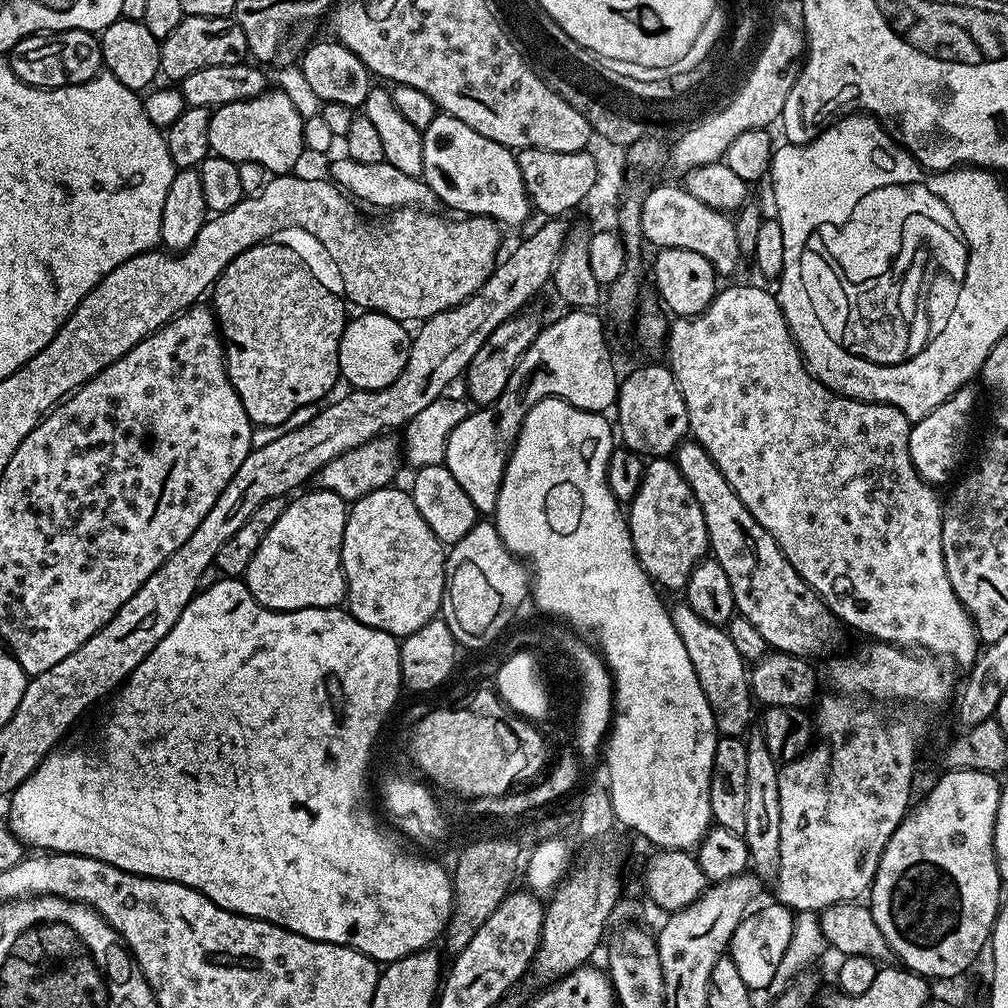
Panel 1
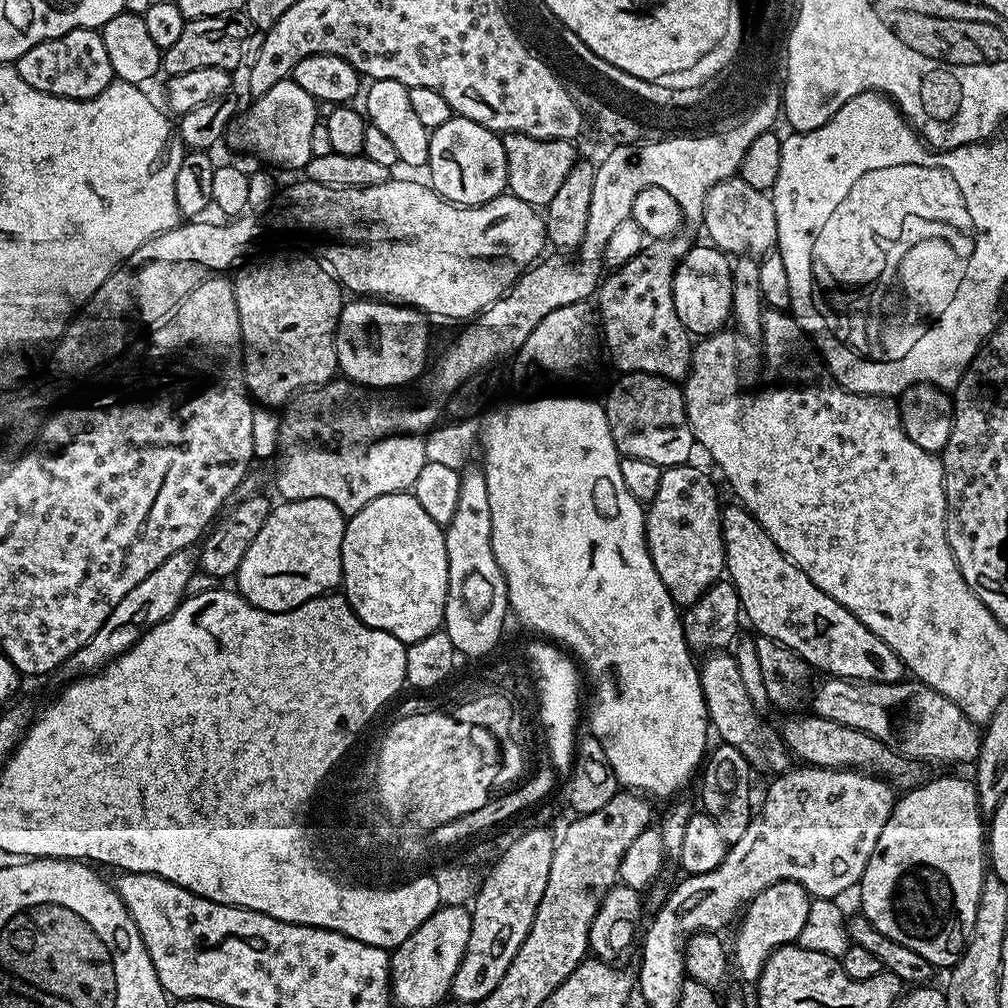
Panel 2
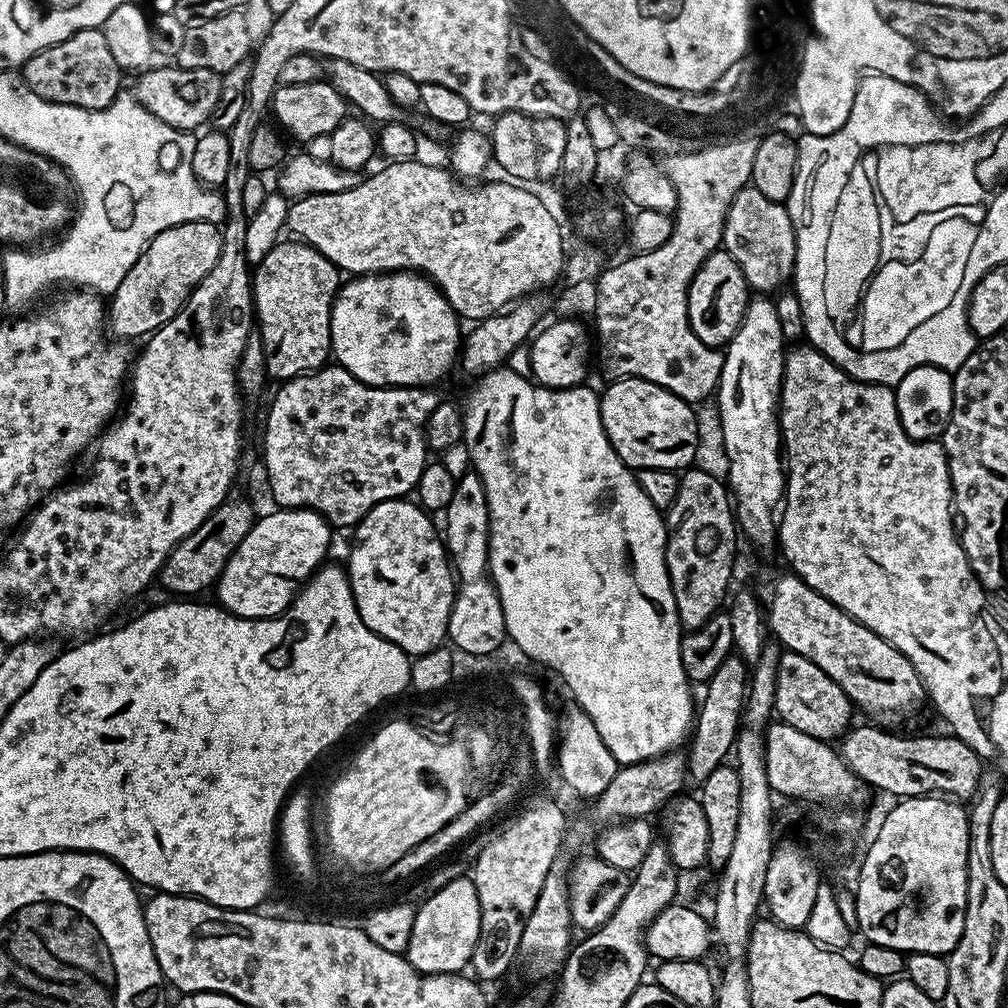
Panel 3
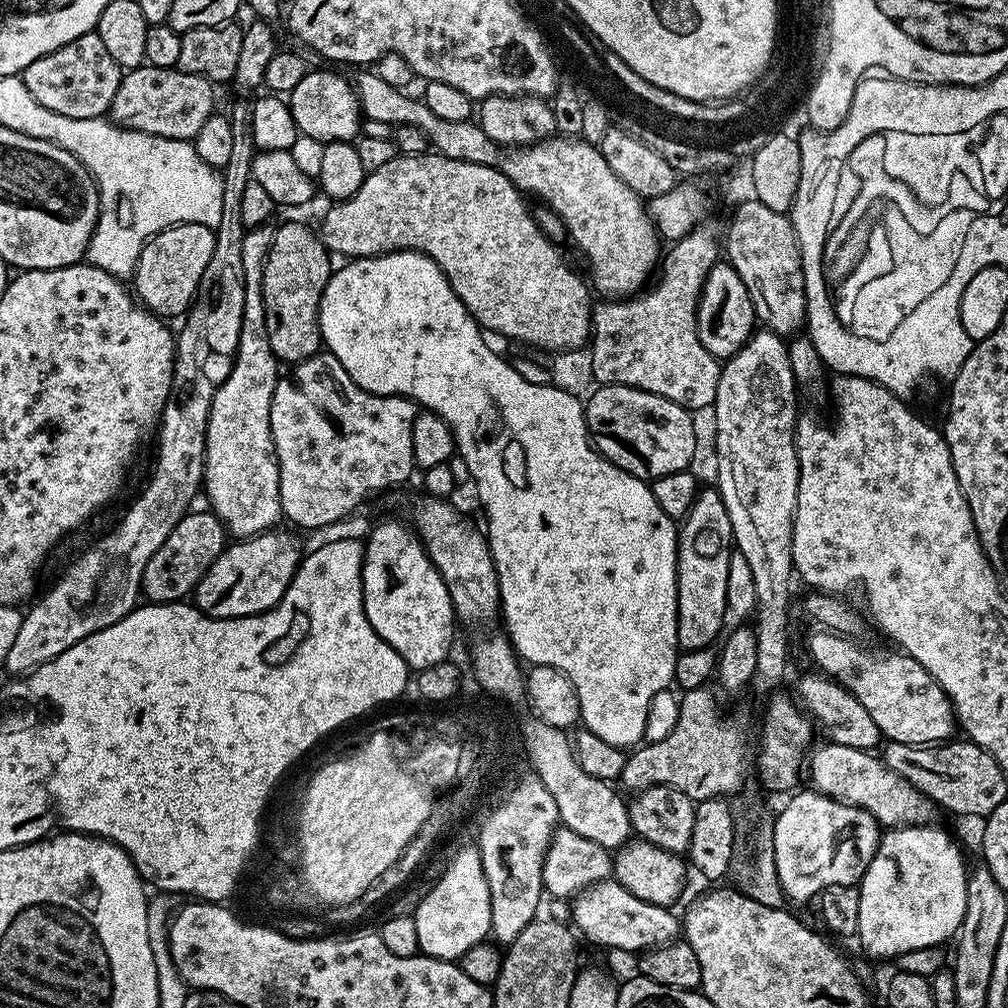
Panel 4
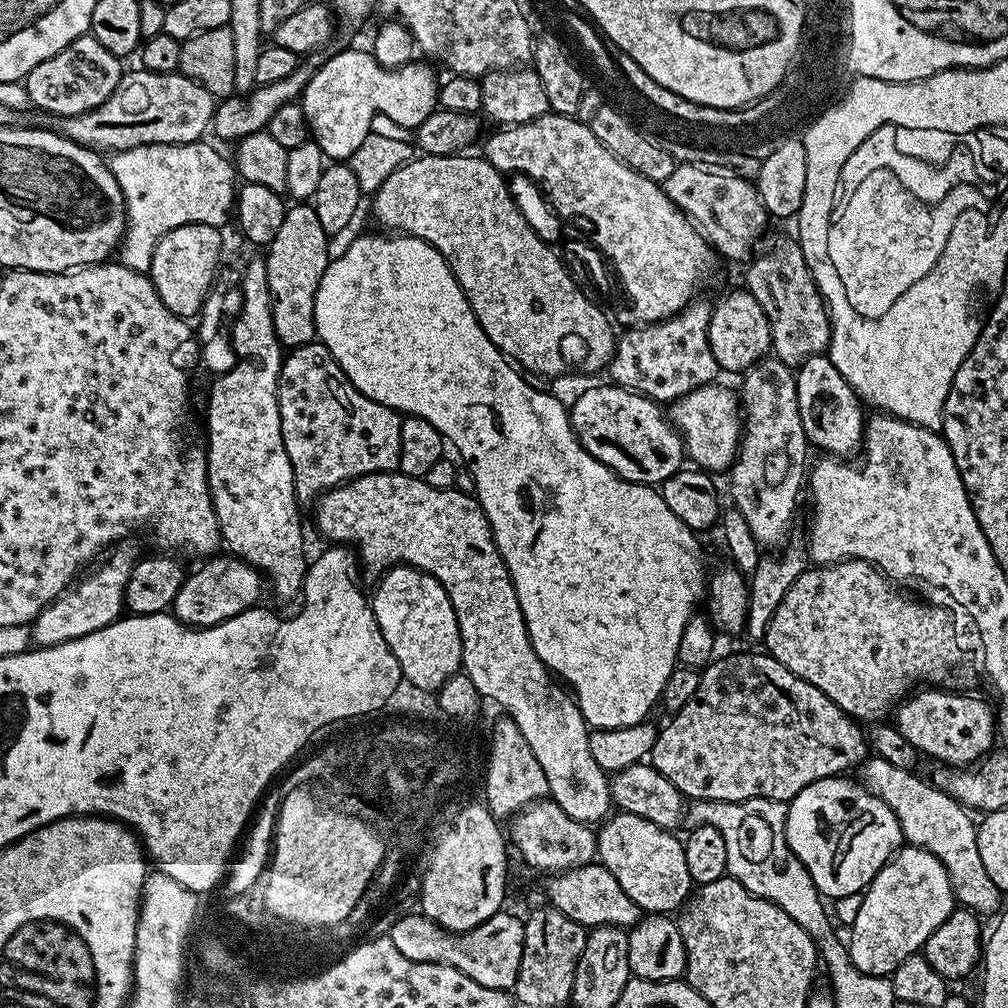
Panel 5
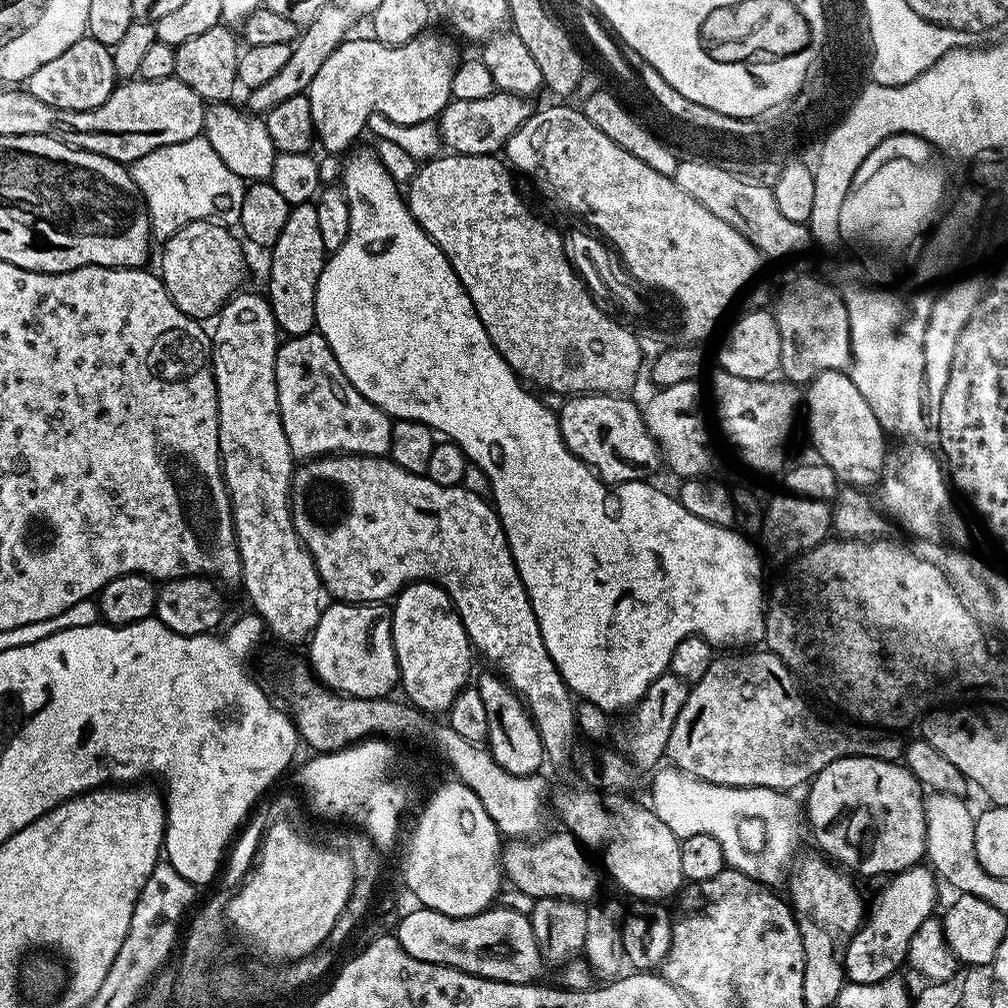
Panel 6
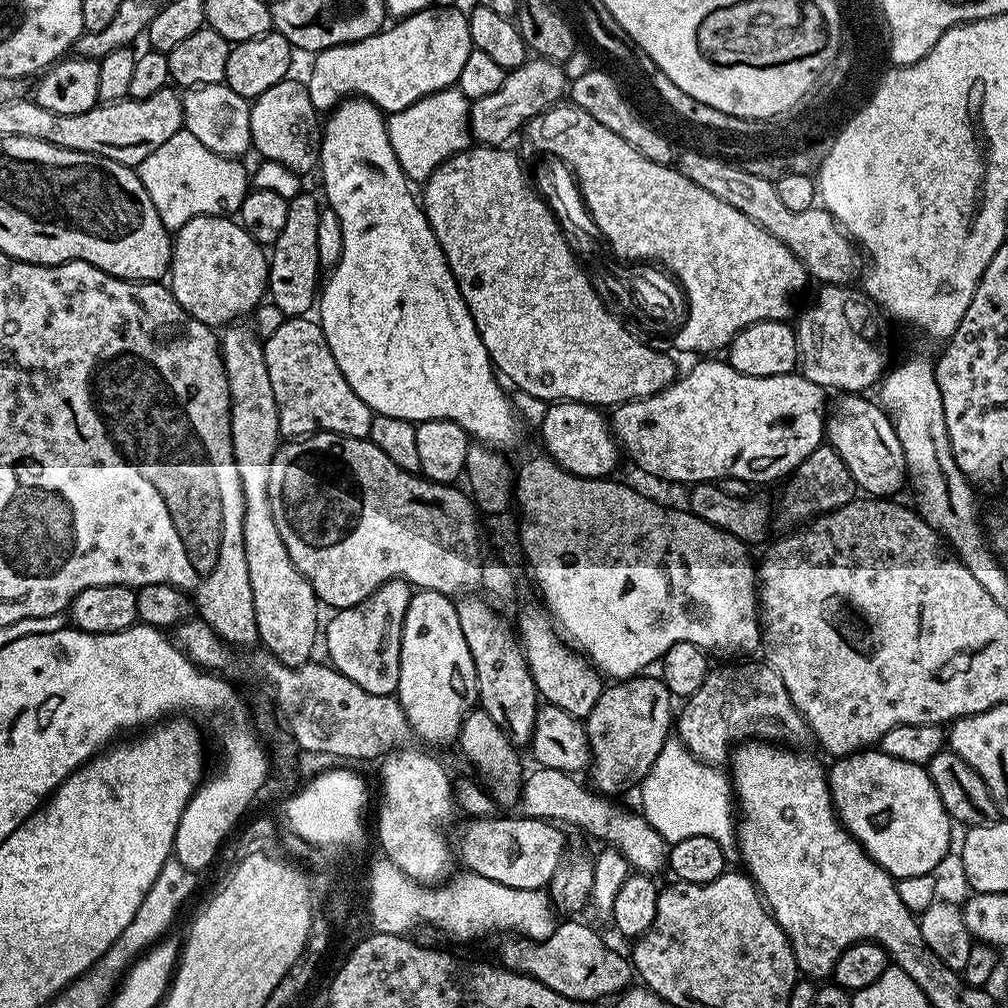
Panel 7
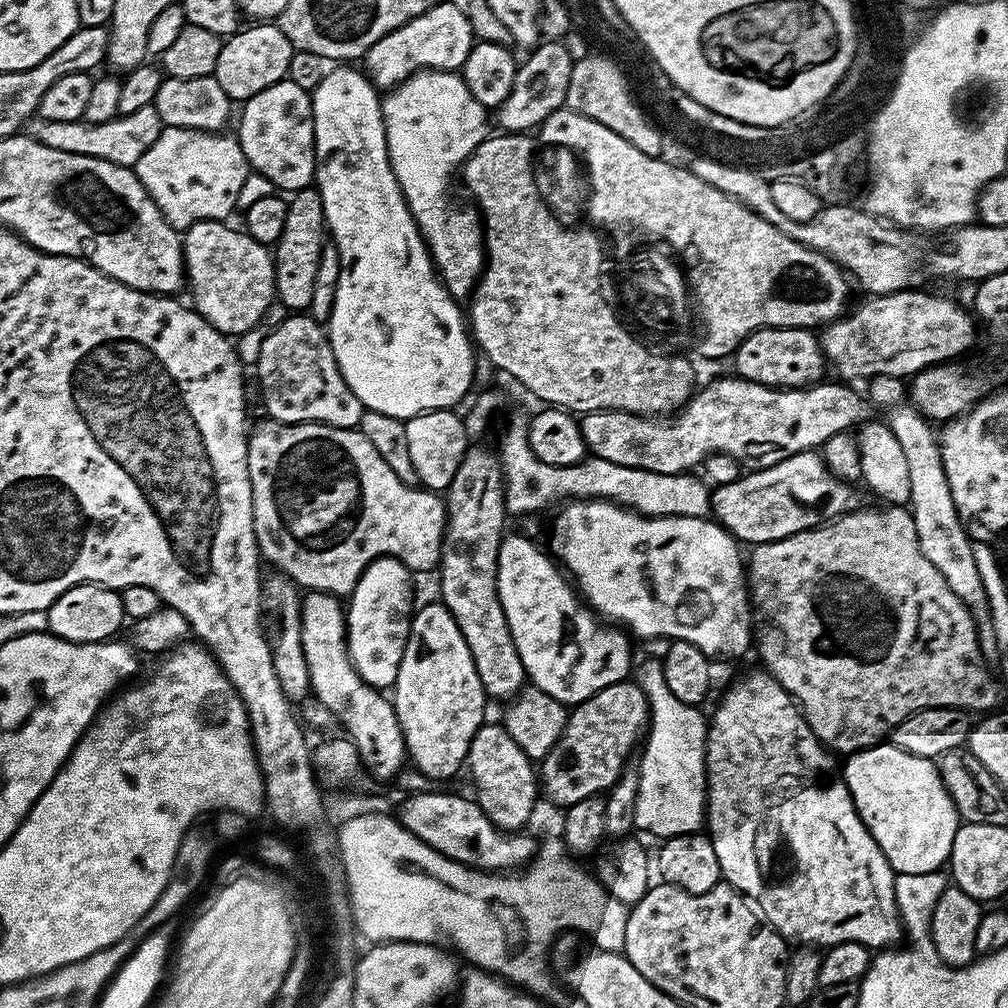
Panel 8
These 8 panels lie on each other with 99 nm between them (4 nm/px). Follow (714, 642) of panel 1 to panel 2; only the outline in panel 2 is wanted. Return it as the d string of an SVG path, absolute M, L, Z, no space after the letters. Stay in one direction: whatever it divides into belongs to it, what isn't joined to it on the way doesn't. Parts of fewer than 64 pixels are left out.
M712 654L699 669L700 688L704 691L704 700L708 704L708 719L711 727L720 735L719 739L726 744L732 744L752 763L753 769L760 770L765 764L772 774L789 771L790 751L784 743L781 733L767 728L765 717L759 716L751 706L751 700L742 686L736 660L732 654Z

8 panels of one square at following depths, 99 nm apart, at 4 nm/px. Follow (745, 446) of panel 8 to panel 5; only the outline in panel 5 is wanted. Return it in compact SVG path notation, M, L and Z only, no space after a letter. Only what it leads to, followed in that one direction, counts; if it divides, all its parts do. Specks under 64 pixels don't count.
M713 382L700 386L694 391L671 403L669 419L680 432L685 443L685 453L693 465L712 474L727 471L737 456L742 435L742 416L737 393Z

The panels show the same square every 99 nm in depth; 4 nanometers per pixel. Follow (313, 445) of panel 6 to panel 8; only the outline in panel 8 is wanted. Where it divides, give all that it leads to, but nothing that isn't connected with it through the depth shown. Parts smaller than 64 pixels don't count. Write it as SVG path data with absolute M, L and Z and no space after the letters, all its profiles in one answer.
M288 314L288 317L261 342L260 353L256 356L256 380L260 383L260 396L264 399L265 410L268 411L265 413L271 419L278 421L279 424L329 424L330 426L338 426L339 428L356 428L359 425L362 414L366 411L364 404L354 394L354 390L350 390L350 386L346 386L346 382L338 370L338 362L334 358L334 350L328 340L325 325L312 320L308 314Z

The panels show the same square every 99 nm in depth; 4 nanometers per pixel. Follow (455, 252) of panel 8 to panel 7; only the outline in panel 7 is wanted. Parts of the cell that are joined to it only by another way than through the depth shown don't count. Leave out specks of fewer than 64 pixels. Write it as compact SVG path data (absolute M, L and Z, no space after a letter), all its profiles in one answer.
M455 87L440 90L432 95L422 97L408 108L393 112L387 117L387 134L390 138L396 161L402 166L405 176L413 183L424 183L429 174L442 162L469 147L470 133L468 130L468 111L471 103Z

